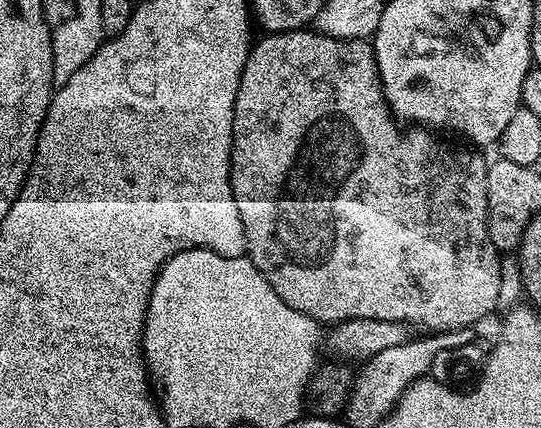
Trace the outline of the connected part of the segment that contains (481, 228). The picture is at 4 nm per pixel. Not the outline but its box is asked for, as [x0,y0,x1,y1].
[231,28,503,332]

